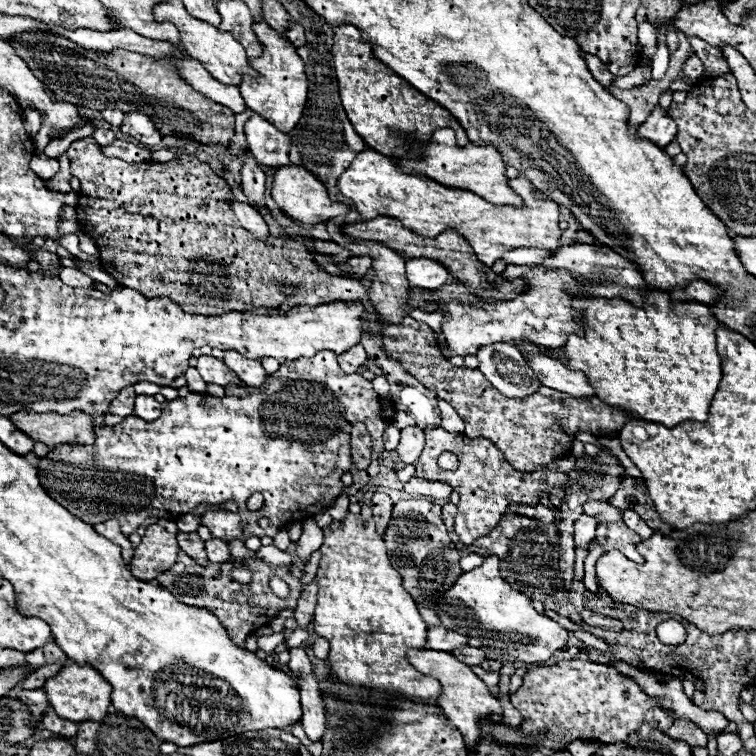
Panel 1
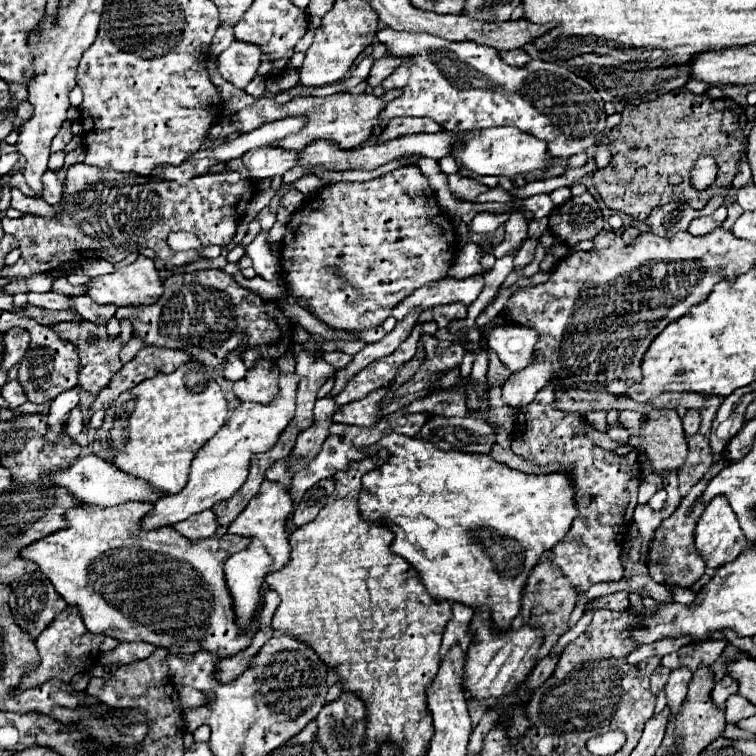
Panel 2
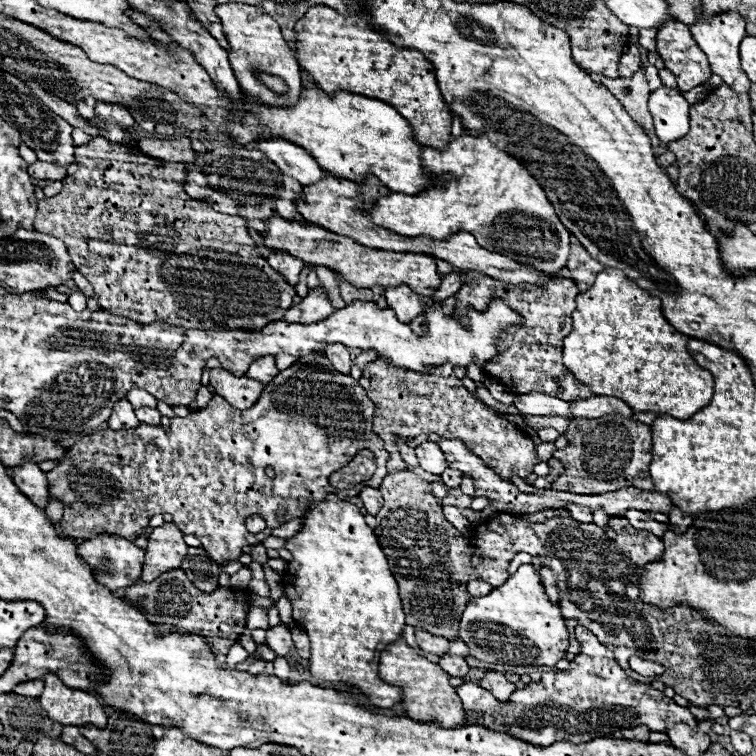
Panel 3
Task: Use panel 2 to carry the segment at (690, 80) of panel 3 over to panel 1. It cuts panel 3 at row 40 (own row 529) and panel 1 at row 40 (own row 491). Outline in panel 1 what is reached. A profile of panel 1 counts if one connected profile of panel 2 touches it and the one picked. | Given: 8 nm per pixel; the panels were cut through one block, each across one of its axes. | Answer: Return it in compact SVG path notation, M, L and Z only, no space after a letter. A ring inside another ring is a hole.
M690 38L690 44L692 44L694 54L700 56L700 60L702 60L702 64L704 64L708 76L718 78L718 76L730 74L728 62L726 62L726 58L724 58L724 54L722 54L720 48L712 48L708 42L696 40L696 38Z

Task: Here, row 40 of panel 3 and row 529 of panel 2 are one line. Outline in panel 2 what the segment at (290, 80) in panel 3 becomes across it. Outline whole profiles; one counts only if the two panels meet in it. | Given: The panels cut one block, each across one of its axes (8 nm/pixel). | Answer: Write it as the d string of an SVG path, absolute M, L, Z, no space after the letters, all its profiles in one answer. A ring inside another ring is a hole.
M264 480L260 492L250 500L246 510L230 524L228 534L252 536L251 543L246 550L233 554L224 565L226 572L226 582L230 588L230 594L234 598L234 610L240 626L250 624L250 620L256 614L258 602L260 602L260 590L264 576L268 572L280 570L290 562L290 544L288 544L288 534L286 534L286 518L292 514L294 504L290 498L290 492L286 488L280 488L276 482Z

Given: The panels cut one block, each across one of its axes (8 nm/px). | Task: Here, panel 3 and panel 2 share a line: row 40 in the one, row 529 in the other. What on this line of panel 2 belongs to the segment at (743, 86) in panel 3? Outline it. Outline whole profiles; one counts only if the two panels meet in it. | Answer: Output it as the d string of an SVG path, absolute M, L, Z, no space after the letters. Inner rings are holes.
M716 496L696 526L696 550L708 568L720 568L746 550L744 532L724 496Z

